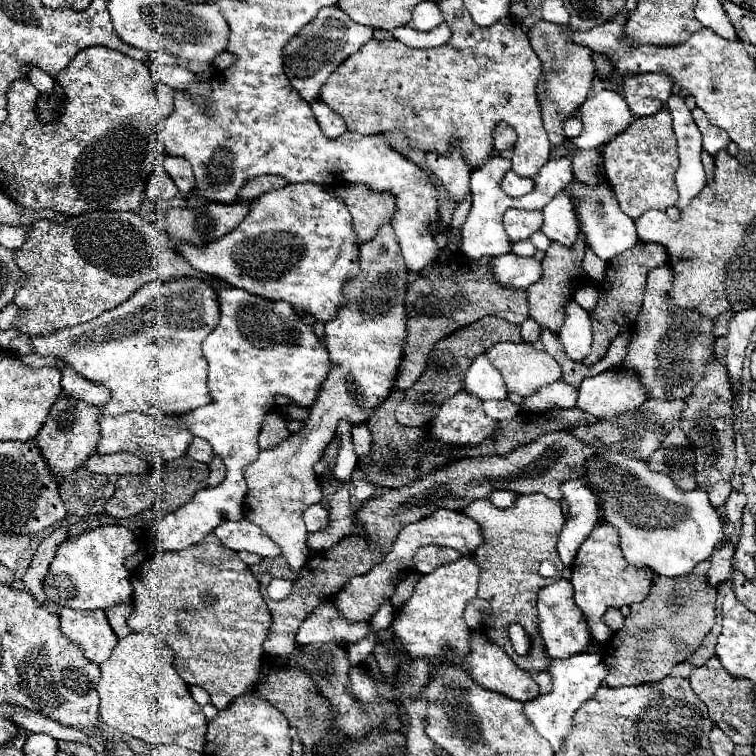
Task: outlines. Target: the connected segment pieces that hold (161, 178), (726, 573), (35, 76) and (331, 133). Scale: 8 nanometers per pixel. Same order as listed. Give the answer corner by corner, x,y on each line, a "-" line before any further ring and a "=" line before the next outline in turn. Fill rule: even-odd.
156,167
156,171
150,175
146,183
146,197
148,199
172,199
178,193
178,187
170,179
170,175
164,171
164,167
=
726,541
722,547
718,547
714,551
714,555
712,555
712,567
708,571
708,581
714,587
720,585
722,581
730,579
732,569
734,569
732,557
734,557
734,543
730,543
730,541
=
32,69
28,79
42,95
50,95
54,91
54,79
48,73
44,73
42,69
=
314,101
312,103
312,111
320,123
320,129
326,137
330,139
338,139
342,133
346,133
346,123
344,119
334,111
330,109
324,101

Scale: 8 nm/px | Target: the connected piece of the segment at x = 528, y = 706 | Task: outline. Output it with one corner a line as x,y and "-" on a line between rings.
600,651
588,653
588,655
572,655
568,659
552,659
546,667
546,673
552,679
552,691
548,695
538,695
532,701
524,703
524,715
530,719
530,723
536,727
536,731
550,741
554,751
560,751
562,741
572,725
574,711
588,699
594,697
596,689
604,683
608,675
608,667
604,661
604,655

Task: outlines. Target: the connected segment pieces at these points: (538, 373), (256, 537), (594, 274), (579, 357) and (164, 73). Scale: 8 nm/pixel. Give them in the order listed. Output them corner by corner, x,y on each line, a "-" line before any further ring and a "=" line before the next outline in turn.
526,341
496,343
488,351
488,357
492,365
502,371
508,393
518,393
522,397
562,377
558,361
550,357
546,351
534,349
=
248,519
224,521
214,529
216,537
232,551
248,551
260,557
278,557
280,549
274,541
=
586,249
586,255
584,255
584,271
586,271
586,275
592,279
592,281
602,281
604,279
604,273
606,273
606,263
600,259
600,257
596,257
594,253
592,253
592,249
=
570,301
566,305
566,321
562,331
558,331
558,337
564,345
566,355
572,361
582,363
584,357
590,355
590,343
592,343
590,317
576,301
=
152,63
150,65
150,75
154,81
166,83
172,89
182,89
188,85
190,79
194,79
194,73
188,71
182,65
160,65
160,63

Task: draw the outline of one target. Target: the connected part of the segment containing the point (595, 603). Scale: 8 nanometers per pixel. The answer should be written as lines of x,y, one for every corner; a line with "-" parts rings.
600,523
594,527
590,537
578,549
578,555
572,563
572,585
574,585
574,599
584,613
584,619
590,627
594,641
604,645
613,632
604,626
602,615
608,607
622,607
644,601
652,587
652,573
646,569
634,569
626,563
620,545
618,545
618,531
612,525

